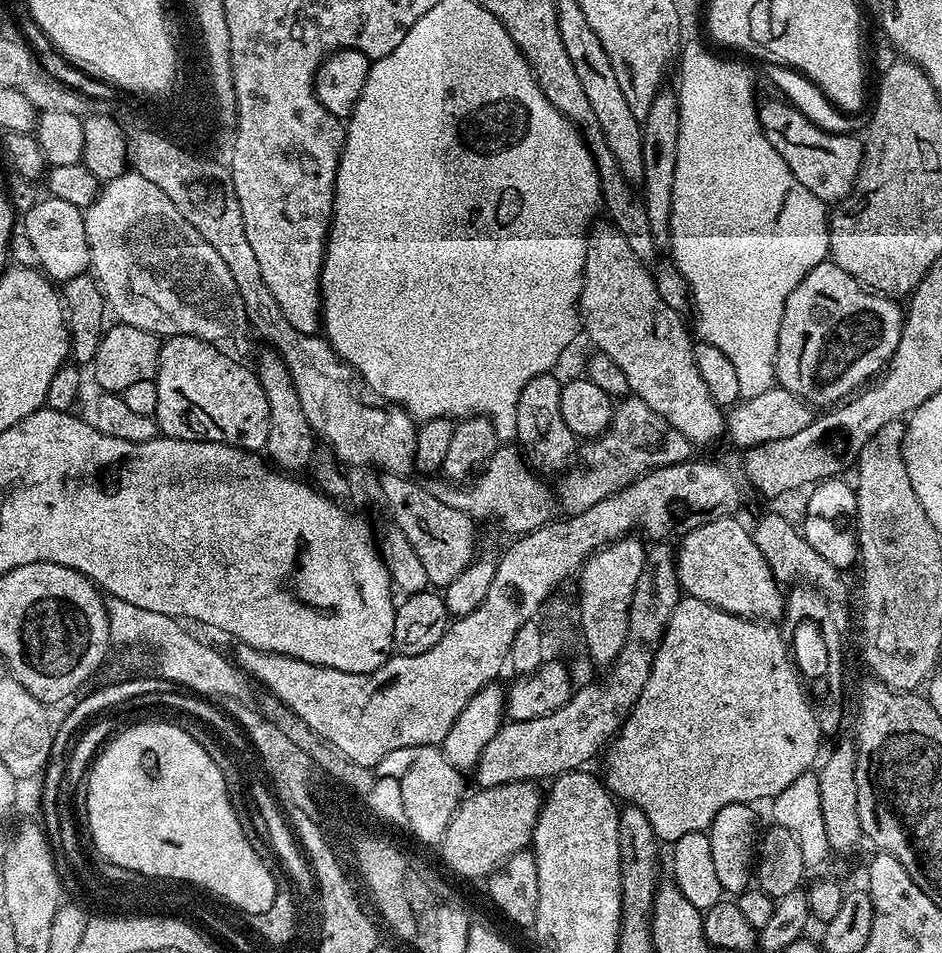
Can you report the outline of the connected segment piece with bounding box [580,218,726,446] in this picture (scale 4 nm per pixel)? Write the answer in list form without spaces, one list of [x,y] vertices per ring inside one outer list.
[[[600,218],[588,229],[586,242],[586,258],[584,259],[584,285],[580,291],[580,319],[583,331],[597,344],[601,353],[608,355],[617,363],[629,383],[631,391],[650,410],[654,410],[674,430],[681,432],[693,446],[712,444],[726,432],[726,416],[721,405],[710,398],[710,390],[706,390],[706,382],[702,382],[702,374],[698,374],[698,366],[694,362],[693,337],[690,328],[683,324],[681,313],[666,306],[658,294],[655,275],[646,269],[645,261],[639,260],[630,250],[630,242],[626,242],[623,234],[607,219]]]

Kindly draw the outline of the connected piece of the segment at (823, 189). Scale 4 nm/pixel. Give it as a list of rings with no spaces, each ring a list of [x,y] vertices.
[[[783,98],[768,100],[759,105],[760,129],[766,134],[766,142],[782,154],[782,162],[790,166],[794,178],[825,202],[839,202],[850,194],[864,160],[864,142],[859,135],[827,133],[807,120],[802,113]]]

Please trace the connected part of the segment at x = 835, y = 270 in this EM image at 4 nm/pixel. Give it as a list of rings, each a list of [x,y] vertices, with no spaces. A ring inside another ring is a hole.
[[[837,264],[814,266],[794,286],[782,310],[776,351],[779,387],[820,410],[851,397],[887,365],[898,346],[904,312],[896,304],[895,299],[868,291]]]

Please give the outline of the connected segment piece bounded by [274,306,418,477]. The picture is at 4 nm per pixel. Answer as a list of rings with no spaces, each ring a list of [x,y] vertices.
[[[274,306],[276,312],[276,336],[282,340],[281,358],[286,362],[290,370],[290,378],[294,378],[294,390],[298,390],[298,399],[302,402],[302,414],[306,414],[313,429],[324,431],[323,438],[327,446],[332,448],[334,455],[341,465],[348,464],[373,464],[380,468],[381,473],[389,472],[399,476],[411,477],[415,464],[417,421],[412,419],[411,414],[405,412],[399,406],[380,406],[375,408],[372,404],[363,404],[360,396],[356,393],[358,377],[352,371],[352,367],[340,357],[328,343],[327,339],[320,334],[309,334],[294,330],[290,322],[286,322],[286,314],[282,314],[282,306]]]

